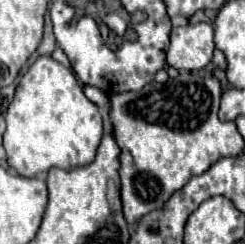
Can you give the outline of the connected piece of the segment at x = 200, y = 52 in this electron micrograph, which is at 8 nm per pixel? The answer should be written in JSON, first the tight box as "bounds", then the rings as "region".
{"bounds":[167,23,215,71],"region":[[[189,23],[185,27],[173,27],[171,45],[167,51],[167,63],[175,69],[199,71],[199,69],[207,67],[207,63],[213,59],[213,51],[215,51],[213,27],[209,23]]]}

